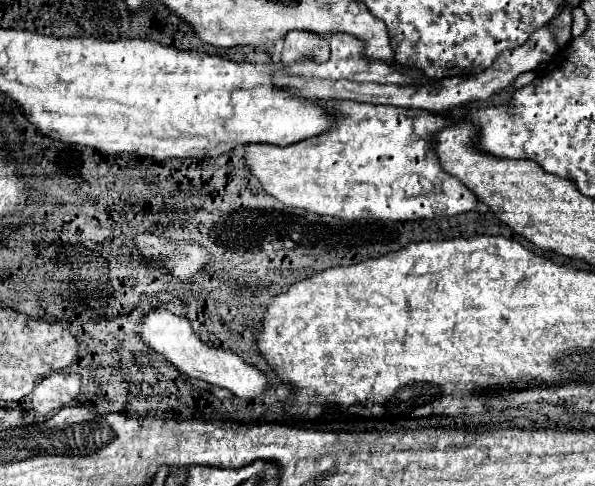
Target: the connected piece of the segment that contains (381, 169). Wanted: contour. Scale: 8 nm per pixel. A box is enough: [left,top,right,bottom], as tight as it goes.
[243,100,477,222]

